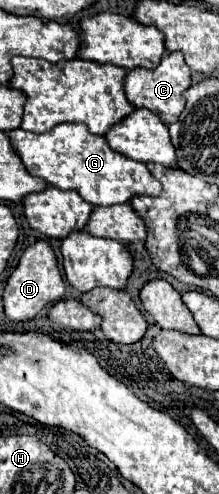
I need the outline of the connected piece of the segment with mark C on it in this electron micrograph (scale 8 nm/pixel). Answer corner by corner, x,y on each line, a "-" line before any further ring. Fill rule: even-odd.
167,52
161,60
161,64
155,70
145,70
145,68
135,68
129,70
125,76
125,94
127,98
139,106
147,108
151,112
157,112
165,124
173,124
179,114
185,108
185,90
191,86
191,70
183,60
181,52

